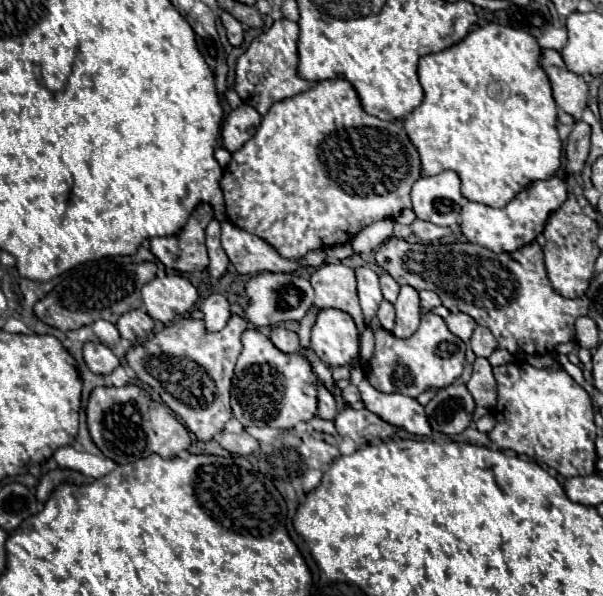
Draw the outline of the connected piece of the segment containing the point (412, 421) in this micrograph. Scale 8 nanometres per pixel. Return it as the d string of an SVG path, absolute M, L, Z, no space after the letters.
M361 367L351 369L349 381L359 389L367 409L377 413L383 421L403 427L413 435L429 437L433 433L425 415L425 407L417 399L401 393L379 393L375 387L371 387Z

